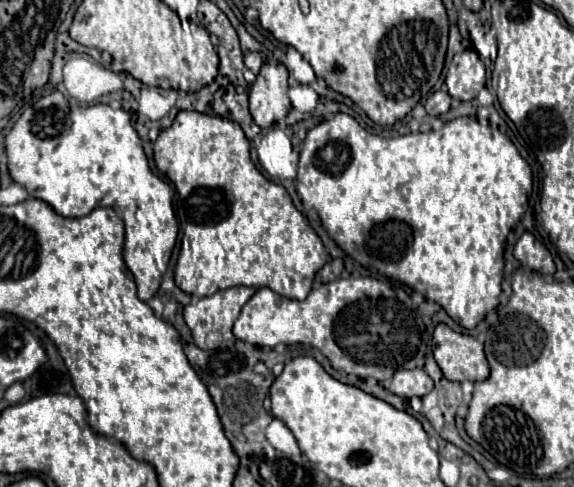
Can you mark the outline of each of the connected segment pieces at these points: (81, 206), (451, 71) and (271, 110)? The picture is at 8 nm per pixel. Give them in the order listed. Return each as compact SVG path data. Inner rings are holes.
M108 104L94 106L48 106L26 108L12 130L6 134L8 170L14 182L22 184L32 198L44 200L60 216L78 218L90 214L98 206L118 208L124 218L124 262L138 286L138 298L148 302L160 288L162 274L168 266L172 248L178 236L178 222L172 210L172 188L160 180L148 166L138 132L132 126L130 114Z
M474 50L458 52L446 74L448 94L456 100L474 100L486 86L486 68Z
M266 62L250 86L250 114L266 130L284 120L292 104L288 98L288 72L280 62Z

